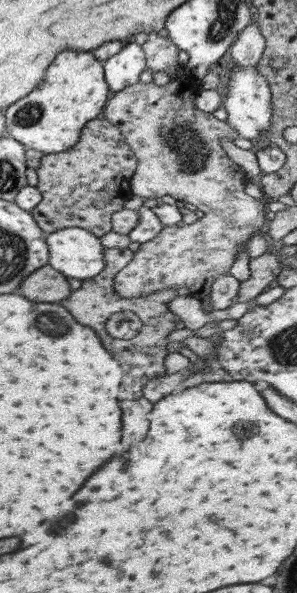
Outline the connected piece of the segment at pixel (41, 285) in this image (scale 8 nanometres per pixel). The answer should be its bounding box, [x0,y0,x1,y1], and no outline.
[19,264,71,303]

